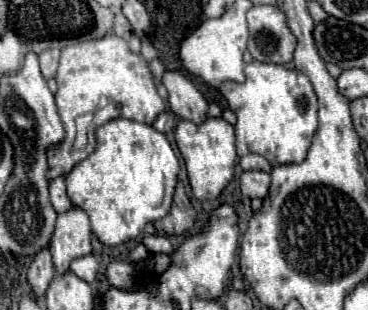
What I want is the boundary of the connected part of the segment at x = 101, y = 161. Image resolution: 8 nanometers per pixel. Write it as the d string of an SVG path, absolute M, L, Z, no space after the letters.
M113 119L97 127L97 149L67 175L67 195L91 219L91 231L105 245L135 239L147 223L165 217L173 203L179 159L163 133L147 123Z

